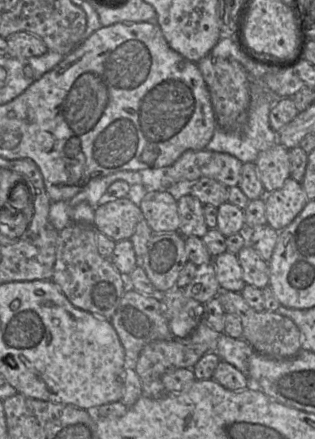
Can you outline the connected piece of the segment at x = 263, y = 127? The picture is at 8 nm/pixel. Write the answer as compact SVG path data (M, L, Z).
M222 36L218 43L211 50L210 54L214 57L234 60L240 63L247 72L249 81L250 104L248 109L248 120L241 131L227 132L217 128L205 149L220 153L227 153L242 163L256 161L260 152L265 151L278 143L278 133L271 128L270 111L274 104L280 99L273 93L263 81L263 76L268 71L277 71L261 65L257 65L245 58L236 48L230 36Z

